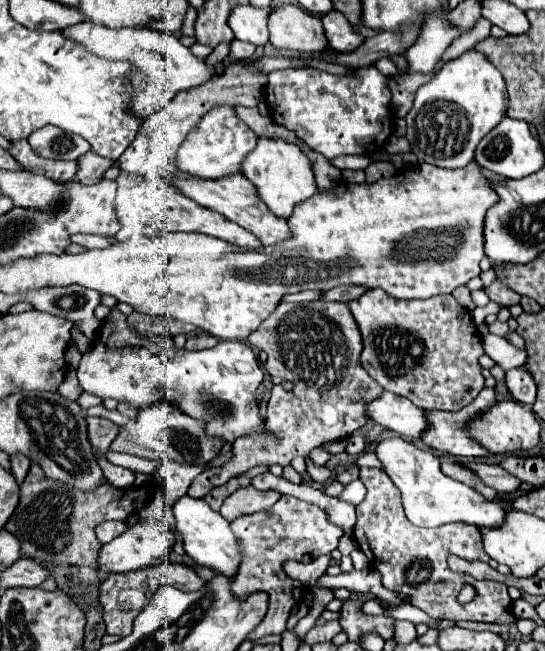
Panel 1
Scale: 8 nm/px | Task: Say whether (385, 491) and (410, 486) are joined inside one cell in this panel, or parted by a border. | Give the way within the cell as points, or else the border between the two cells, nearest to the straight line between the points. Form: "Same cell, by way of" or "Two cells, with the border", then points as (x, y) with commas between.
Two cells, with the border (382, 468), (400, 490), (406, 517), (415, 526), (433, 529), (448, 523), (467, 523), (472, 524), (474, 527), (479, 527)

